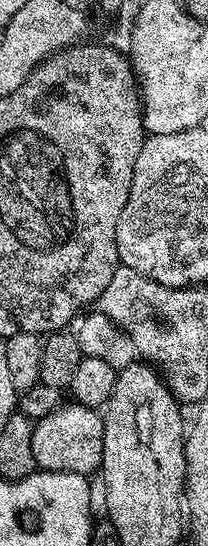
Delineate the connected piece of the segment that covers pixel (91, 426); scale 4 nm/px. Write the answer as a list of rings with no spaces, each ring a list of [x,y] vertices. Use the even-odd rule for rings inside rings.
[[[66,402],[36,421],[32,432],[32,454],[44,472],[75,472],[89,477],[102,466],[104,454],[104,426],[95,409]]]

